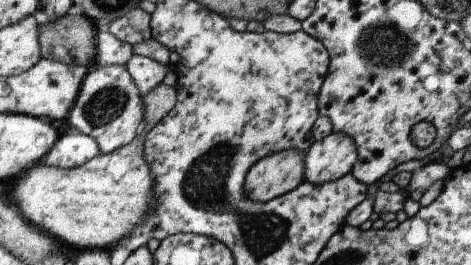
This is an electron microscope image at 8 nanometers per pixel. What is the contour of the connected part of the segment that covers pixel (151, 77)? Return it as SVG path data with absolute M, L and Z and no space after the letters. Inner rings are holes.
M148 51L141 55L133 55L126 64L134 82L139 86L142 98L157 85L163 83L170 64L159 64L157 60L149 57Z

